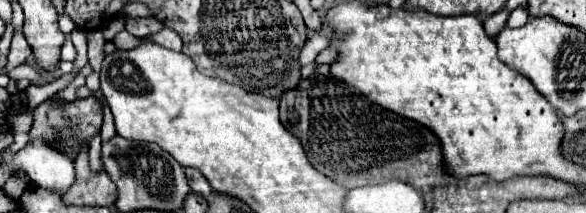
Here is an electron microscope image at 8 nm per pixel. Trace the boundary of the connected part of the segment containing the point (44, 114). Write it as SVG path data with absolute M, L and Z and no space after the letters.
M96 97L78 99L74 103L64 103L64 105L58 105L58 101L44 101L34 111L34 125L30 131L30 139L42 135L52 147L60 149L62 153L74 159L80 153L82 145L86 145L90 137L100 131L100 127L102 127L102 107Z

